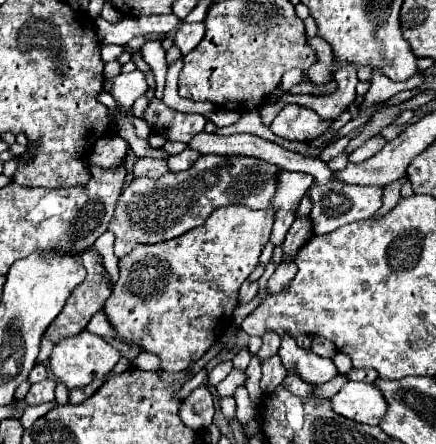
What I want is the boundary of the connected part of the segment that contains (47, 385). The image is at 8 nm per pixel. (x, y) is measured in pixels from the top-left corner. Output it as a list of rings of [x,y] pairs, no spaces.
[[[49,377],[41,383],[31,385],[27,397],[25,397],[25,405],[43,405],[43,403],[53,403],[55,401],[55,385],[57,379]]]

